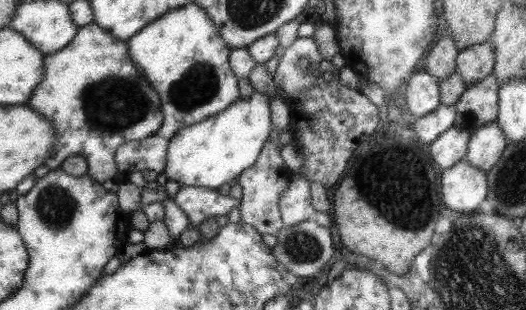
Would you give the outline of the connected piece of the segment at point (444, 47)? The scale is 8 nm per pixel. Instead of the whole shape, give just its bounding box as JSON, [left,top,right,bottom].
[424,32,458,81]

